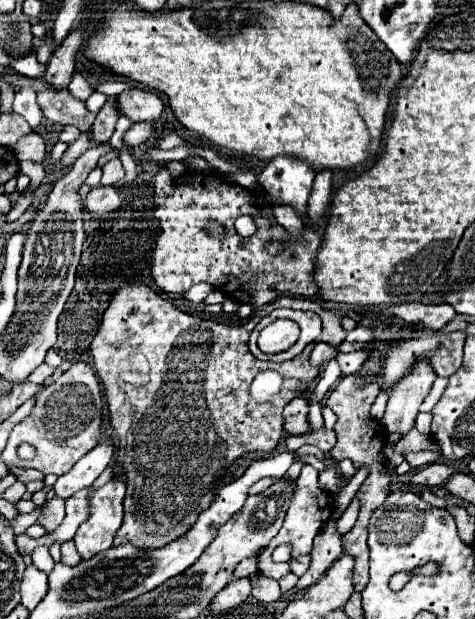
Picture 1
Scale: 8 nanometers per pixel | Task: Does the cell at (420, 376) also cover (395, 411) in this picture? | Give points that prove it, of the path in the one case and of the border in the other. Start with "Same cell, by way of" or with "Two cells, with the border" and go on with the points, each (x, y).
Same cell, by way of (408, 395)

